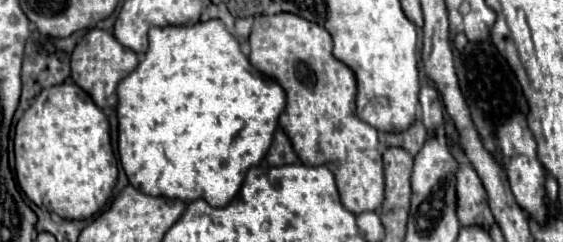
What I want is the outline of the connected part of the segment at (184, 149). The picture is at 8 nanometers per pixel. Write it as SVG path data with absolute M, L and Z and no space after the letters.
M209 20L209 22L197 22L193 26L165 26L165 28L151 28L149 30L149 48L145 54L145 60L139 62L139 66L125 78L119 82L117 86L117 118L119 118L119 160L121 166L131 182L131 186L135 186L137 190L149 194L149 196L165 196L165 198L179 198L183 202L193 202L193 200L207 200L211 206L221 208L227 206L241 190L243 178L247 174L247 170L251 166L257 166L264 159L271 140L273 140L273 132L277 128L277 120L281 110L285 108L285 92L283 88L267 78L261 76L245 58L245 54L239 48L239 42L225 30L221 20Z

